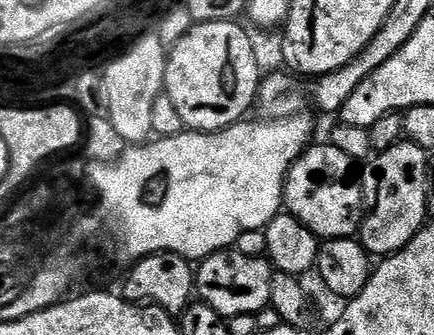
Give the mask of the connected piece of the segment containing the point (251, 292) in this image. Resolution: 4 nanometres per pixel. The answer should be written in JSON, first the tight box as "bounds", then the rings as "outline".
{"bounds":[194,250,273,316],"outline":[[[224,250],[205,257],[195,272],[194,291],[218,316],[254,316],[271,302],[273,265],[263,256],[246,256],[237,250]]]}

